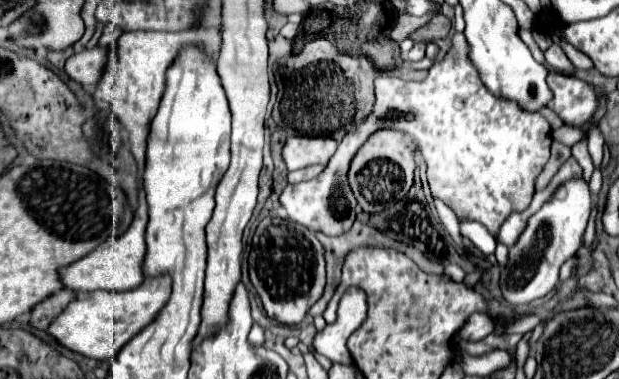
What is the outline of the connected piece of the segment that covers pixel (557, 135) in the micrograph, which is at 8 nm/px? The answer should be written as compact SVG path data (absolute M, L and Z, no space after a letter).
M563 125L563 127L551 131L551 137L555 141L559 141L559 143L565 143L567 147L571 147L573 143L577 143L583 135L585 135L583 129L577 129L577 127L571 127L571 125Z

